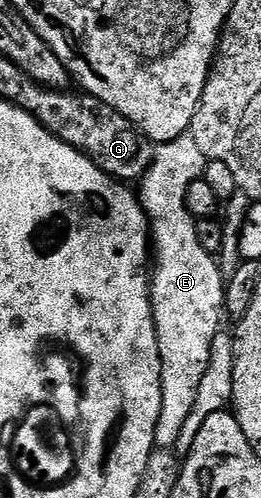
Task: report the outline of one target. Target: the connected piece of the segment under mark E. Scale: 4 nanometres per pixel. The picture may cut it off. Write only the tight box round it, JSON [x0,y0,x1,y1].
[140,133,228,449]

